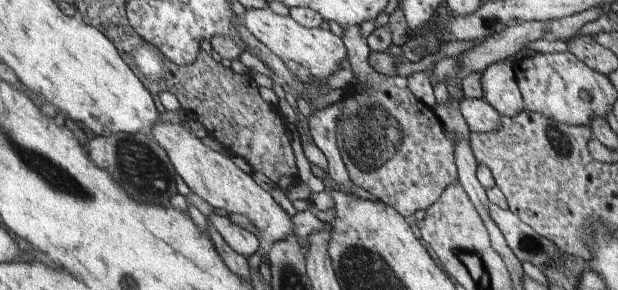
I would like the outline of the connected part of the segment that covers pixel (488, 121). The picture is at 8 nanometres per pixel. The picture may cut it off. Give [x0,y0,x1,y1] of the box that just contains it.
[460,97,502,132]

